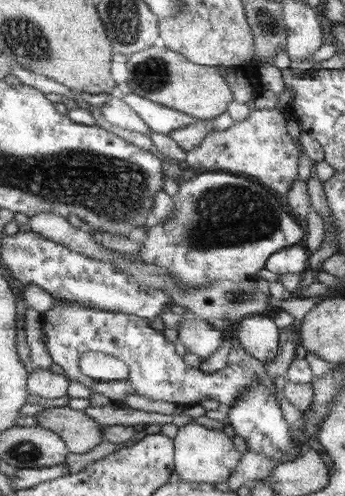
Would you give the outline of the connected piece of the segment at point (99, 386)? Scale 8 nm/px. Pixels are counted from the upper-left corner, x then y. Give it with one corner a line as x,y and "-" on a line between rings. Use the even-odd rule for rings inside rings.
55,301
50,311
40,313
45,333
45,344
56,365
64,370
67,378
87,386
95,394
103,394
111,402
119,403
136,392
151,400
178,405
199,404
205,398
219,402
220,408
231,408
238,398
253,385
261,382
259,376
232,359
218,371
207,373
189,366
175,350
165,334
151,326
151,319
122,312
109,312
86,307
69,301
-
89,352
103,352
115,356
130,366
127,380
95,380
82,372
79,360

